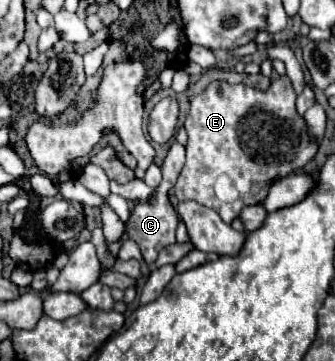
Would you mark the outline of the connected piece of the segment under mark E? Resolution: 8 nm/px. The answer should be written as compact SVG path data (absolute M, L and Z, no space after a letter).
M281 75L271 81L269 89L261 91L245 83L231 85L227 81L211 81L207 89L191 99L191 111L185 119L185 129L189 135L187 141L187 161L179 179L175 183L175 195L179 201L197 201L205 207L211 207L219 213L225 223L231 223L239 217L239 211L245 205L261 203L267 195L271 181L287 177L297 169L305 167L317 153L319 143L313 137L303 115L295 107L297 93L287 75Z

